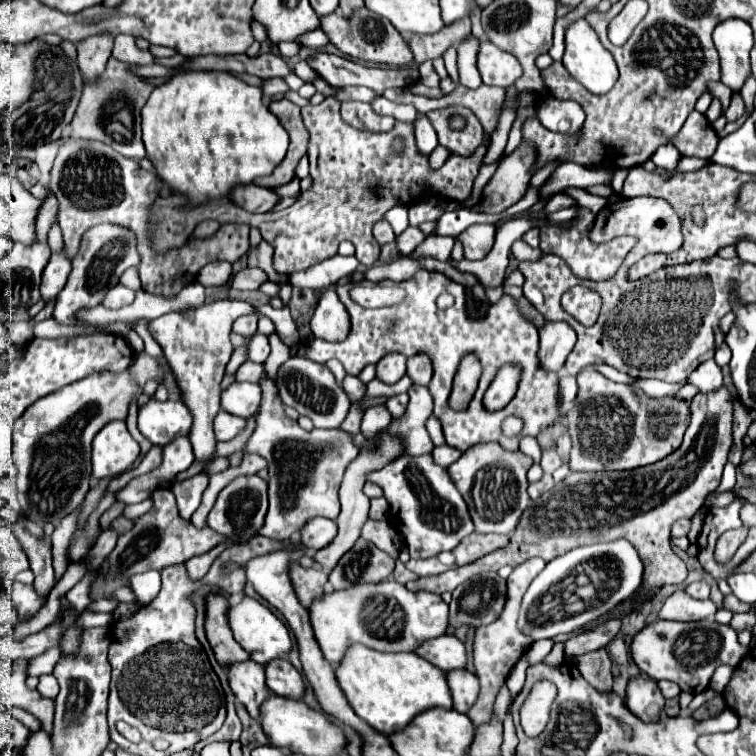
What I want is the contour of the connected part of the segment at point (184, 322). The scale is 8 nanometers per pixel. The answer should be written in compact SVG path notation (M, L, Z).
M217 300L211 304L203 304L187 314L169 312L149 322L149 332L163 348L165 358L177 376L179 388L183 392L181 400L193 412L193 426L191 426L189 438L193 444L195 458L203 460L205 464L215 458L213 452L215 452L217 440L213 434L213 418L221 410L219 406L221 386L213 386L213 384L219 384L225 376L225 366L233 352L229 334L235 318L251 313L259 316L257 326L259 332L268 336L275 332L275 326L269 318L257 313L251 304L239 302L239 300Z

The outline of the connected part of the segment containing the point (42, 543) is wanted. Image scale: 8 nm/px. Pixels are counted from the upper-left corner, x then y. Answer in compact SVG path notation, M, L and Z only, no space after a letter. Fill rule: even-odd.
M19 524L15 526L9 526L15 536L21 540L27 556L29 556L29 562L31 562L31 570L35 574L35 582L33 582L33 588L35 592L47 600L51 588L55 586L55 578L53 578L53 566L51 566L51 546L47 544L47 540L39 540L31 534L27 534L25 528L21 528Z

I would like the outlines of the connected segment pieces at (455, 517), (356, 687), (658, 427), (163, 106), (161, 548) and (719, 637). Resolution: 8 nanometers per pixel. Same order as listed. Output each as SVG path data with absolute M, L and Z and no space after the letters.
M403 454L383 466L379 472L369 474L369 482L383 488L389 502L389 524L403 536L411 558L431 558L439 552L453 550L465 536L475 532L467 504L447 470L433 460L413 460Z
M353 644L337 664L335 676L355 714L385 736L403 730L427 708L451 708L445 672L421 660L413 652L377 652L367 646Z
M587 366L577 374L579 394L575 398L575 406L565 414L569 422L569 434L571 434L571 460L569 466L573 472L603 472L603 470L633 470L641 466L655 464L657 460L663 460L671 452L675 452L681 442L683 434L689 426L689 400L679 400L675 396L663 396L663 398L651 398L637 386L617 384L607 380L603 374L599 374L595 368Z
M185 72L175 74L163 86L157 86L141 110L143 142L157 174L177 192L189 196L191 204L209 198L223 198L233 184L251 184L259 176L267 176L285 158L289 136L281 122L261 102L261 90L245 84L227 72Z
M157 488L151 498L153 498L153 508L147 514L143 514L141 518L137 518L137 522L133 524L131 530L127 530L119 536L115 550L109 554L111 570L109 570L107 578L97 578L93 582L91 600L105 598L105 594L113 594L119 586L125 584L125 578L129 578L131 574L141 574L151 568L163 570L165 566L181 564L193 556L205 554L221 542L229 542L229 538L225 538L223 534L219 534L219 538L217 538L217 532L211 530L207 524L203 528L195 528L191 520L183 520L179 516L175 496L169 488Z
M705 618L699 622L655 620L641 632L637 632L631 642L631 656L641 672L651 676L653 680L677 682L681 690L689 694L707 690L707 684L711 682L717 666L737 666L747 652L749 648L739 644L737 632L731 626L717 624L713 618Z

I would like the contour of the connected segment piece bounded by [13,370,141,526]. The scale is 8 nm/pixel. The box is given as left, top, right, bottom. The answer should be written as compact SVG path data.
M129 370L125 374L91 374L81 382L69 384L41 400L37 400L13 426L13 460L17 466L17 486L19 486L19 514L31 522L43 526L43 522L59 524L61 518L71 514L85 498L91 486L91 442L95 434L113 420L125 420L129 402L141 390L131 380Z

